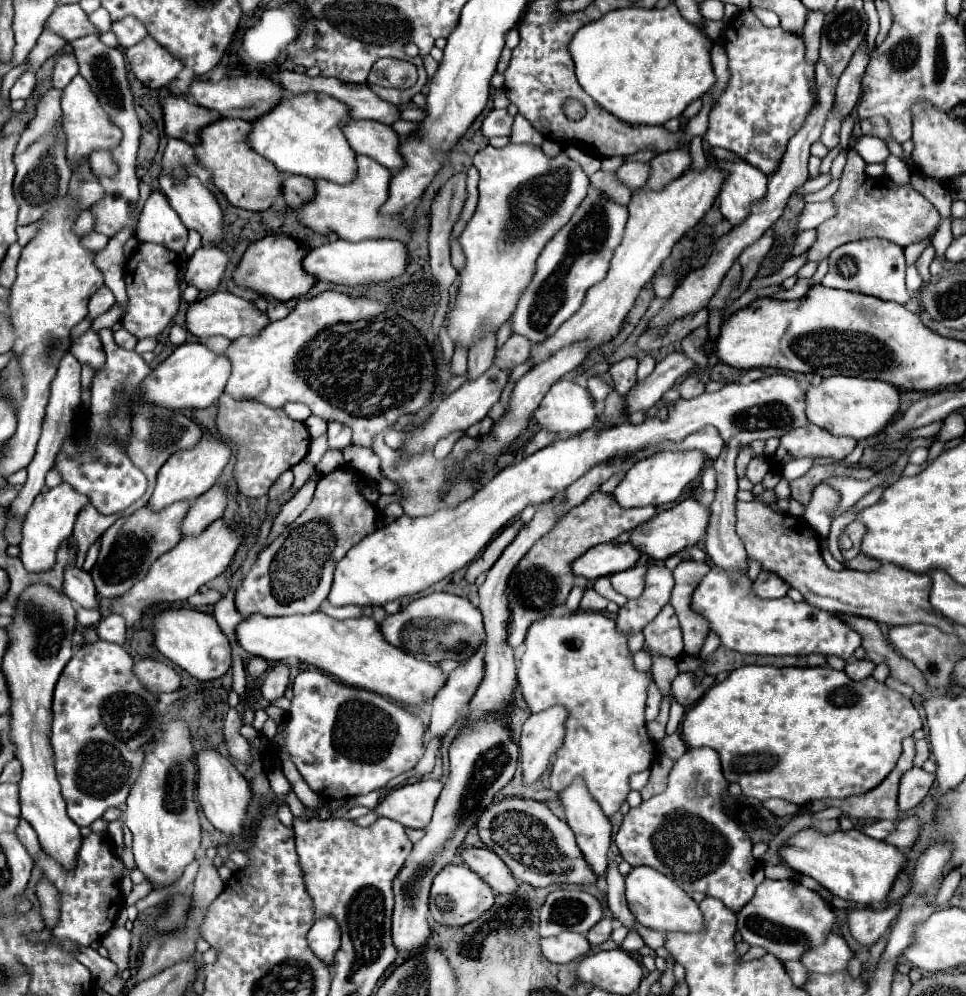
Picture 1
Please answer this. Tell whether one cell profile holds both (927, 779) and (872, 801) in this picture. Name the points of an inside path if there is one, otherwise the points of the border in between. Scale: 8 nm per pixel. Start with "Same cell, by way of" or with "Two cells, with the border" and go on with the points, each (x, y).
Two cells, with the border (900, 811), (898, 798), (901, 778), (903, 777), (903, 774), (907, 772), (907, 770), (910, 770), (914, 767)

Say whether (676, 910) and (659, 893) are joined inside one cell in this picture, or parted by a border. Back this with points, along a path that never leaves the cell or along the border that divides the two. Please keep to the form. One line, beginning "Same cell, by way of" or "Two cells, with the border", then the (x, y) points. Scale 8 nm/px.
Same cell, by way of (667, 901)

